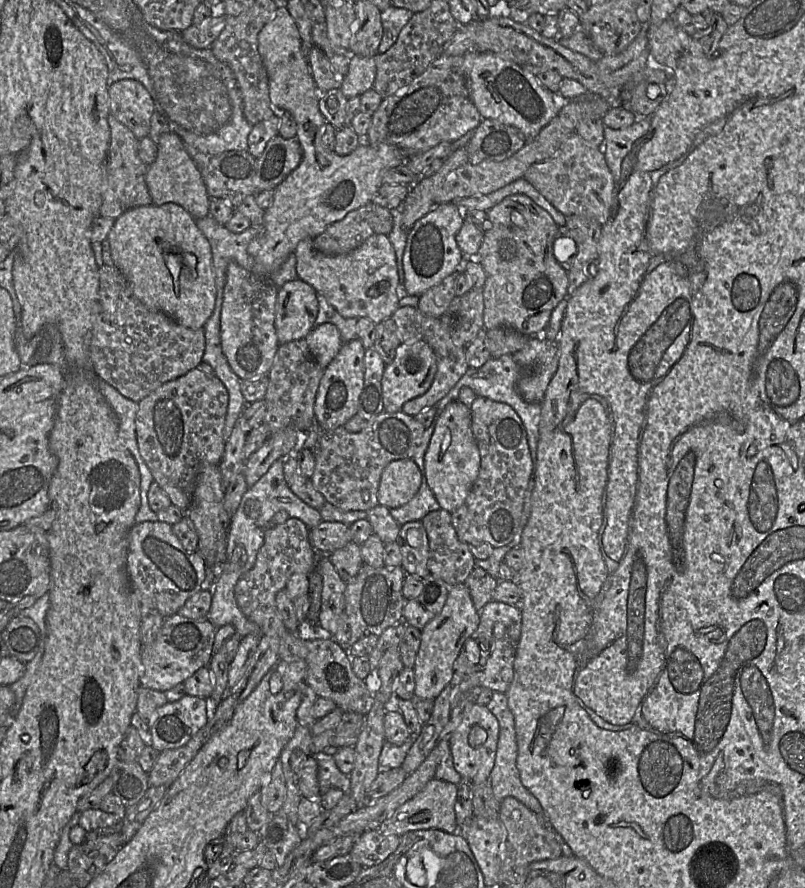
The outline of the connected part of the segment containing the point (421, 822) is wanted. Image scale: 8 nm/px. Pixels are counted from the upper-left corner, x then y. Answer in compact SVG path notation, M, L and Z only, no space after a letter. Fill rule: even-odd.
M434 777L426 784L424 789L387 818L378 830L384 835L394 834L398 836L410 831L426 829L439 829L450 834L457 833L459 832L455 815L457 793L458 786L456 784Z

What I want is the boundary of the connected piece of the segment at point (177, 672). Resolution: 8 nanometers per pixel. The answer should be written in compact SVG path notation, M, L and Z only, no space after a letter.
M173 614L172 616L165 618L163 626L155 640L142 647L140 687L165 692L178 683L183 683L185 679L193 675L200 668L208 666L213 655L216 629L217 628L207 619L194 620L179 614Z

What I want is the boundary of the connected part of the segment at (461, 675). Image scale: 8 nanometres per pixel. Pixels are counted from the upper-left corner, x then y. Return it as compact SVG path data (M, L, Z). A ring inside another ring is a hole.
M469 637L466 639L459 656L453 664L453 677L451 681L441 691L438 697L434 699L430 719L423 725L420 734L414 736L413 745L402 765L407 775L413 773L443 739L450 738L450 734L458 727L462 719L466 705L468 703L475 703L476 697L481 689L483 689L479 685L479 682L481 679L481 671L488 657L489 653L480 648L478 638Z

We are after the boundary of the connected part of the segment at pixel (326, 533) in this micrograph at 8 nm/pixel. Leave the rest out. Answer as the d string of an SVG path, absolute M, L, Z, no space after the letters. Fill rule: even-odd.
M325 522L309 528L309 541L318 555L330 555L351 542L350 526L341 522Z

